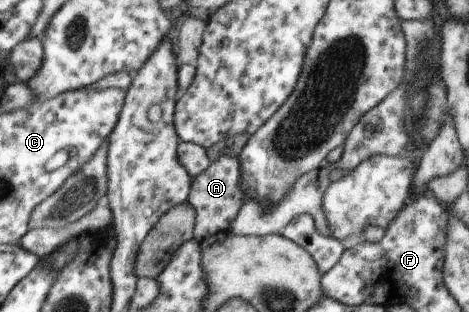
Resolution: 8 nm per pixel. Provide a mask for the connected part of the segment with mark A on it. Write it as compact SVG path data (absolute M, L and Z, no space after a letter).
M223 155L217 160L212 160L209 167L192 179L187 202L196 212L193 229L193 237L196 240L201 242L211 235L228 230L227 228L232 225L241 207L247 201L242 179L239 159L230 155Z

